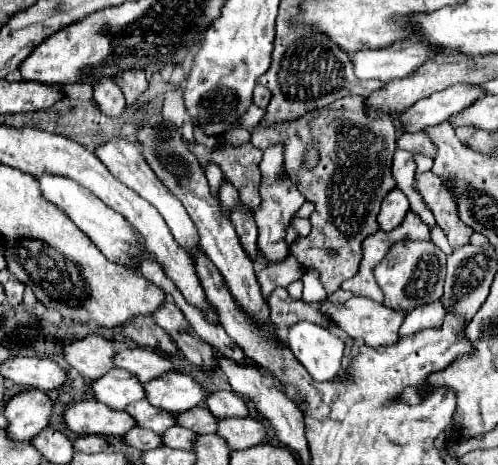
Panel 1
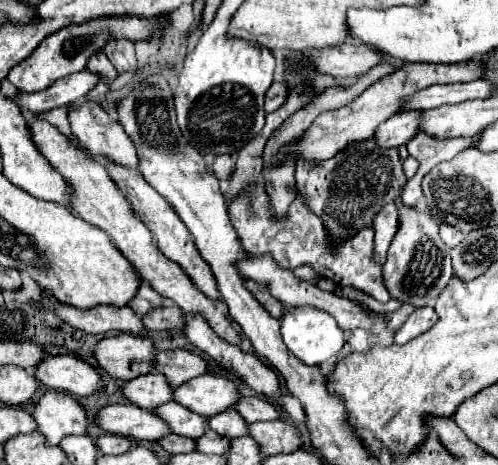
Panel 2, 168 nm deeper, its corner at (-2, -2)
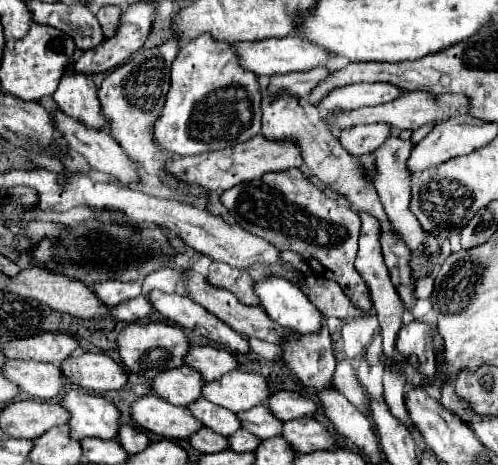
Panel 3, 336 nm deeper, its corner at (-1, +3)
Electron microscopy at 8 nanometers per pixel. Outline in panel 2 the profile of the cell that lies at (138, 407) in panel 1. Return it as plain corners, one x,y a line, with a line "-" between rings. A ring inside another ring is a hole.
169,402
169,404
159,406
155,410
155,414
161,416
173,428
173,432
181,434
181,436
199,438
209,430
209,424
207,424
209,418
199,416
197,412
191,412
189,408
183,408
177,402

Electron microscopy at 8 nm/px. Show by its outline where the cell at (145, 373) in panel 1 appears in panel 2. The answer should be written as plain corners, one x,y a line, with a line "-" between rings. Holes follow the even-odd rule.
171,350
171,352
159,352
155,356
155,370
165,374
167,380
171,380
169,384
171,386
175,384
177,388
197,376
209,374
209,364
189,350

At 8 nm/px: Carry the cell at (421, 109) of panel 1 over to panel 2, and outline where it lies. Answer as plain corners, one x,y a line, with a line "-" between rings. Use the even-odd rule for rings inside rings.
399,112
391,118
387,118
373,134
373,142
379,144
379,148
393,148
407,144
411,136
419,132
419,112

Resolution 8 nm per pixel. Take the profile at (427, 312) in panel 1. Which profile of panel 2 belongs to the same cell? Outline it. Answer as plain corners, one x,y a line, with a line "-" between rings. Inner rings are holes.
431,306
415,310
401,326
401,330
395,334
395,344
407,344
415,336
421,336
423,332
427,332
435,322
437,322
437,314

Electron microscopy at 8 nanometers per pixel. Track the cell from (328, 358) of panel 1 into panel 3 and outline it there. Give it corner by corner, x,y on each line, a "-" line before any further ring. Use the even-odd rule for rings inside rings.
264,277
254,283
262,307
274,323
300,335
314,335
322,329
324,315
288,279

